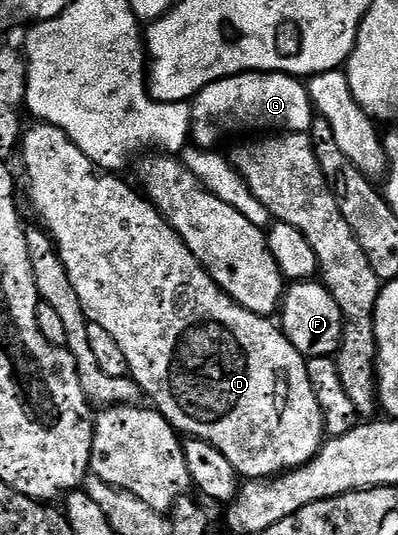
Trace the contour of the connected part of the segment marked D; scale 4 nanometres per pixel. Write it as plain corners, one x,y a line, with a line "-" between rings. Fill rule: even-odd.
37,121
28,131
23,131
18,142
18,154
24,157
24,174
28,177
28,198
32,201
34,209
40,213
43,229
49,238
56,243
56,251
70,276
70,284
74,284
74,292
78,292
78,304
82,304
82,312
88,317
89,322
98,324
110,332
113,340
122,347
126,356
128,373
135,380
145,399
149,398
151,405
159,410
160,415
167,420
181,435
188,438
201,438
208,442
230,464
234,464
237,475
248,480
270,478
277,474
283,474
289,470
296,470
319,452
326,441
324,433
324,421
322,412
318,408
318,400
314,400
314,388
310,388
310,376
306,376
306,359
300,355
298,348
290,344
284,331
271,317
263,314
255,314
246,308
242,308
230,295
220,289
219,284
200,266
199,260
186,248
186,244
174,232
174,228
164,217
156,211
156,207
144,197
143,193
135,185
127,186
120,179
121,175
100,169
96,163
62,132
62,128
49,126
48,123
-
132,312
134,320
138,318
138,312
144,312
144,350
132,350

